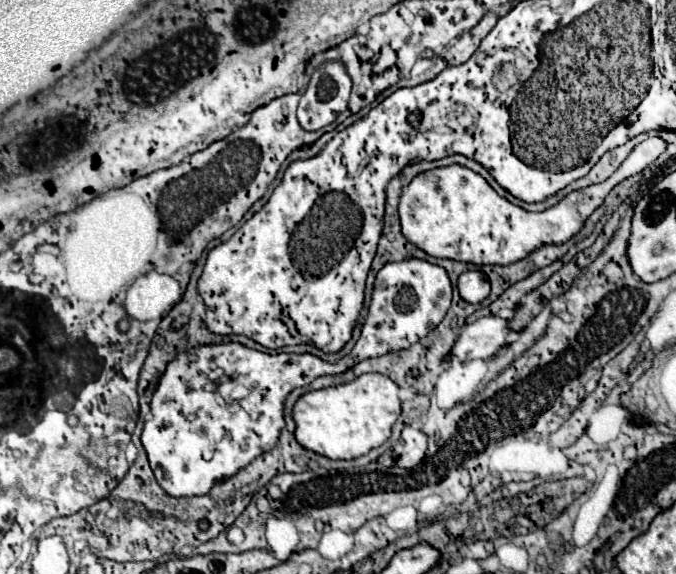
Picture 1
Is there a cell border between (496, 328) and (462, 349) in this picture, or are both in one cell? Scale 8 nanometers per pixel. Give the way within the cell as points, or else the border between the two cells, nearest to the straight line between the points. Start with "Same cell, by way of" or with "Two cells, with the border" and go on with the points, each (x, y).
Same cell, by way of (481, 341)

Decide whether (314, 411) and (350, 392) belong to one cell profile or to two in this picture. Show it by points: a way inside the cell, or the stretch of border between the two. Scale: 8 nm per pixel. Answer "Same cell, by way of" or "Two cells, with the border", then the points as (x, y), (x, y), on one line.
Same cell, by way of (333, 408)

